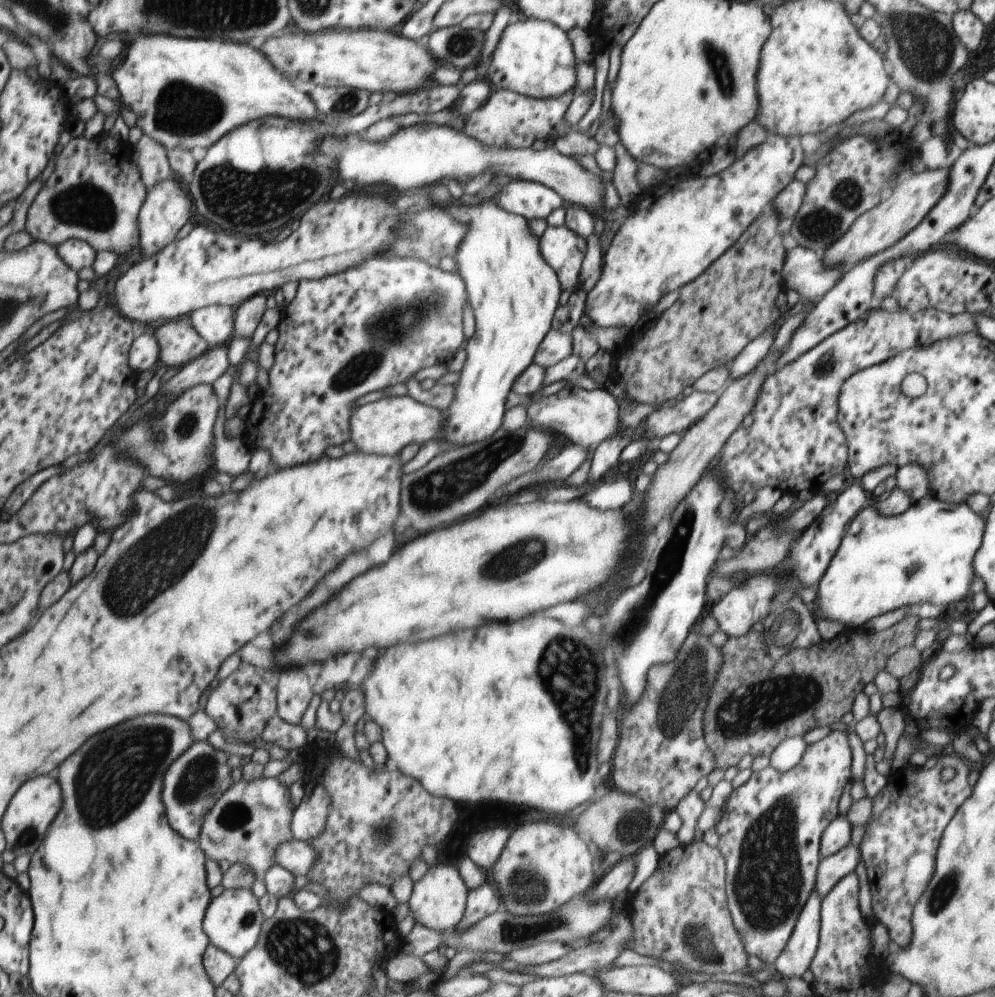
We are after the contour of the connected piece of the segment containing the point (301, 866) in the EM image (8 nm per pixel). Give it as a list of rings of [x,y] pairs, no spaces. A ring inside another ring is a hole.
[[[288,840],[277,849],[276,863],[294,875],[308,876],[317,864],[317,851],[310,841]]]

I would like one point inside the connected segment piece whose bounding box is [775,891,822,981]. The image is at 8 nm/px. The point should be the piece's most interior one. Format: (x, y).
(795, 960)

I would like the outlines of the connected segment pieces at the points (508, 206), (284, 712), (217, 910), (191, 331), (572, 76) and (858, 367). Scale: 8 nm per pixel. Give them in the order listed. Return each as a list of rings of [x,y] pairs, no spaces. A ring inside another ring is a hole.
[[[515,179],[502,185],[493,200],[499,208],[526,220],[546,220],[552,211],[563,206],[563,199],[554,190],[535,181]]]
[[[298,668],[280,672],[279,692],[279,716],[294,724],[302,724],[316,692],[312,686],[312,680],[308,674]]]
[[[251,889],[221,890],[207,913],[205,932],[211,938],[211,945],[226,950],[241,961],[258,947],[265,920],[261,899]]]
[[[189,318],[175,319],[166,322],[164,326],[158,324],[158,328],[160,330],[156,332],[155,336],[161,345],[161,364],[168,368],[173,366],[184,368],[212,350],[211,345],[200,335],[199,330],[195,328]]]
[[[521,17],[508,22],[482,74],[494,89],[509,89],[536,99],[566,95],[576,88],[576,58],[572,46],[569,33],[551,21]]]
[[[874,306],[864,318],[838,330],[791,364],[778,369],[776,374],[765,378],[755,406],[750,412],[754,417],[754,424],[748,428],[739,427],[728,438],[715,462],[722,482],[734,492],[736,498],[743,498],[745,492],[757,492],[765,487],[790,490],[796,486],[798,493],[802,490],[818,492],[820,486],[830,476],[843,474],[846,462],[848,462],[846,436],[837,420],[839,397],[844,382],[859,371],[884,363],[912,348],[928,348],[942,340],[967,333],[979,334],[975,316],[969,313],[951,314],[932,308],[921,309],[916,313],[902,308],[888,312],[888,310]]]

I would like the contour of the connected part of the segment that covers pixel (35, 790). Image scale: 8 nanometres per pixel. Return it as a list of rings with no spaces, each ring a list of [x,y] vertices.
[[[40,776],[36,780],[30,780],[12,802],[12,808],[8,810],[8,816],[2,826],[6,832],[9,846],[8,850],[16,856],[34,855],[47,840],[50,828],[55,824],[58,816],[64,808],[64,788],[54,776]]]

